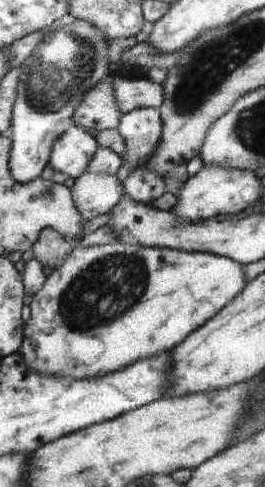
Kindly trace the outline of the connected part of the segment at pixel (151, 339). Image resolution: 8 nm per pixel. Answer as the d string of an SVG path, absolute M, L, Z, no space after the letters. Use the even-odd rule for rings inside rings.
M112 241L107 245L77 246L75 245L70 255L62 263L60 269L53 269L45 280L43 287L34 295L31 308L31 316L26 322L23 347L19 353L29 369L44 375L54 375L74 380L96 379L122 370L136 361L155 357L160 353L172 351L187 339L191 332L198 331L204 323L212 319L223 310L232 299L241 294L244 286L244 272L238 261L228 257L221 257L212 253L186 252L167 248L143 247L129 245L118 241Z

